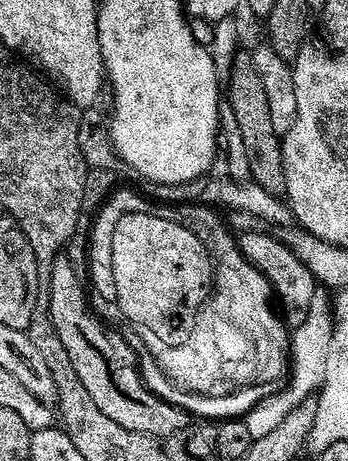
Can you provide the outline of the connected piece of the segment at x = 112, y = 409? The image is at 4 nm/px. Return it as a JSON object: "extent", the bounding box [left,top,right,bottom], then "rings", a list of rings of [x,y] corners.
{"extent":[52,255,191,439],"rings":[[[59,255],[52,263],[52,327],[56,327],[60,343],[64,343],[64,351],[68,351],[68,359],[72,359],[76,375],[80,375],[80,383],[84,383],[88,395],[92,395],[92,403],[96,403],[96,407],[100,407],[100,411],[104,411],[104,415],[108,415],[112,423],[120,423],[120,427],[128,427],[128,431],[152,435],[159,439],[164,439],[180,431],[180,427],[190,424],[191,414],[162,400],[142,382],[142,374],[138,371],[134,349],[130,346],[129,340],[125,336],[113,333],[113,328],[107,327],[95,316],[88,300],[87,286],[84,281],[82,286],[82,281],[83,278],[64,255]]]}

